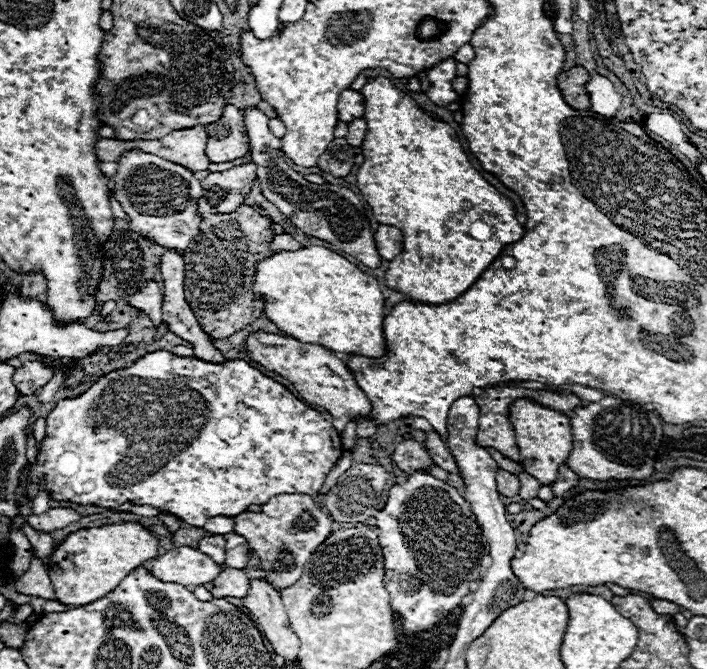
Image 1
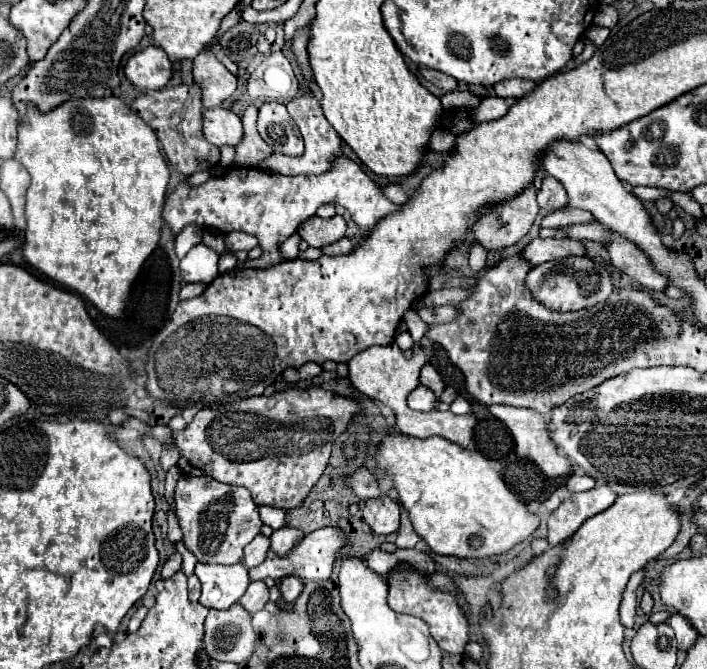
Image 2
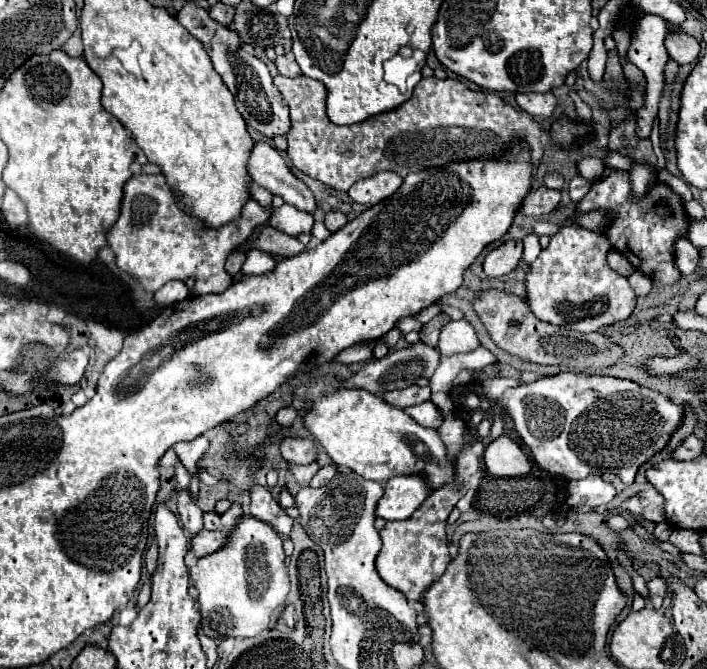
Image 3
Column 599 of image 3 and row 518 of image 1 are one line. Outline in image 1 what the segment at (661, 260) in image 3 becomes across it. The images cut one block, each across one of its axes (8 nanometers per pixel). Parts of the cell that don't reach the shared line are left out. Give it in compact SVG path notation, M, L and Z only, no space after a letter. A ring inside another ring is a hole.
M156 350L150 352L142 358L138 358L132 366L114 370L106 376L102 376L90 390L86 390L78 398L66 398L56 404L56 408L48 416L48 426L46 426L46 438L42 442L42 448L38 452L36 464L30 468L26 466L22 476L20 476L20 486L16 488L16 498L24 494L24 484L30 476L28 488L30 488L30 498L36 496L38 492L38 482L40 478L46 478L46 488L52 494L54 500L68 500L76 504L94 504L94 506L104 506L104 508L116 508L124 502L132 504L148 504L158 508L160 512L170 512L184 520L190 526L204 526L204 522L212 516L238 516L248 510L250 504L264 504L276 494L296 494L304 492L308 496L314 496L320 492L328 472L334 468L334 464L340 460L344 448L340 434L332 426L332 416L318 412L310 406L306 406L302 400L298 400L294 394L290 394L282 384L274 382L272 378L266 378L260 370L252 368L244 360L228 360L226 364L210 364L198 358L182 358L176 354L170 354L166 350Z

